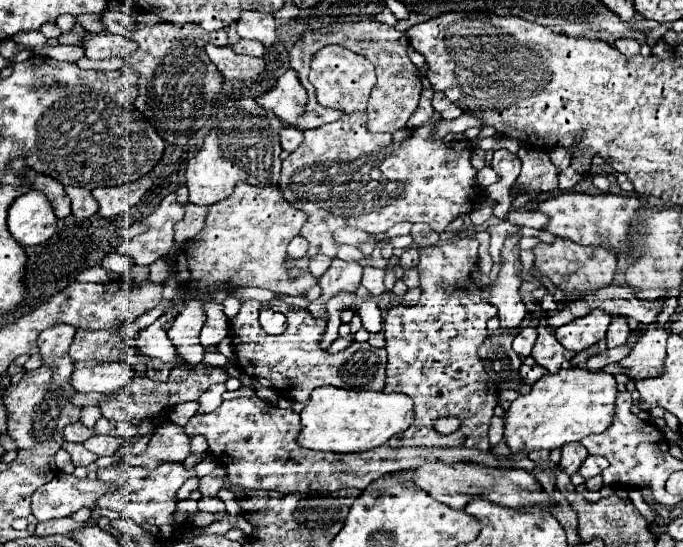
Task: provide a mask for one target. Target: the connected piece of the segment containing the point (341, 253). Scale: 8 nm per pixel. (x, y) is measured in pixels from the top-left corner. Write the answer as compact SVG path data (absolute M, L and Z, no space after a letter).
M343 244L338 249L336 257L344 261L361 262L365 256L360 249L351 245Z

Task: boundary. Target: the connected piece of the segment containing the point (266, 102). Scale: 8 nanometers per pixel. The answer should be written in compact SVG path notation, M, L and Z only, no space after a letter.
M288 68L270 90L256 96L256 102L262 108L272 110L286 126L294 126L296 116L304 112L306 104L306 90L298 80L298 72Z

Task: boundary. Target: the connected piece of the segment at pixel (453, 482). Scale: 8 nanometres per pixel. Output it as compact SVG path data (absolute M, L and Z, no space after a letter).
M422 462L418 468L412 470L400 470L396 472L396 476L404 478L404 480L412 480L416 486L420 486L422 490L426 490L434 500L450 506L452 510L464 510L464 506L472 500L472 498L486 498L494 504L502 504L502 506L510 506L510 508L530 508L530 506L542 506L548 508L548 504L552 502L548 498L548 494L542 490L540 482L526 470L518 470L518 468L490 468L484 464L476 464L476 462L454 462L454 464L446 464L446 462Z

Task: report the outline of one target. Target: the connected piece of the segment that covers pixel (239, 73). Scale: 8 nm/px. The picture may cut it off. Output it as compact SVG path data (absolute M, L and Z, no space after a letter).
M206 44L204 50L206 50L208 58L214 62L214 66L228 80L232 80L232 78L248 80L248 78L252 78L252 76L256 76L258 72L264 70L264 60L262 58L254 58L254 56L246 56L246 54L236 54L232 50L232 46Z

